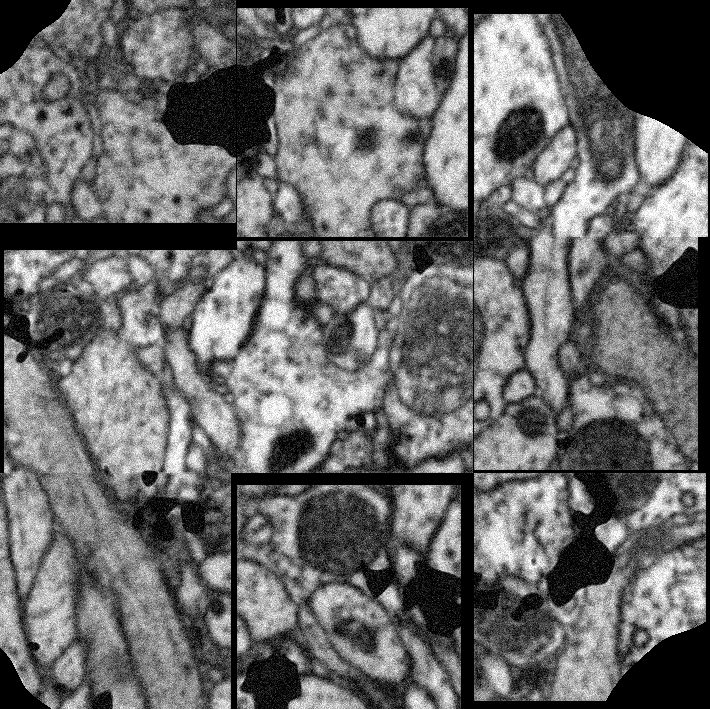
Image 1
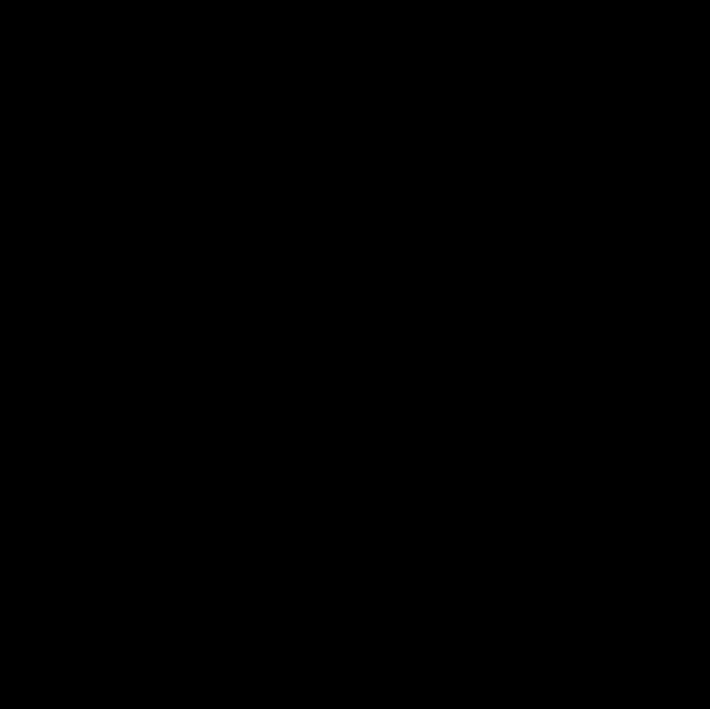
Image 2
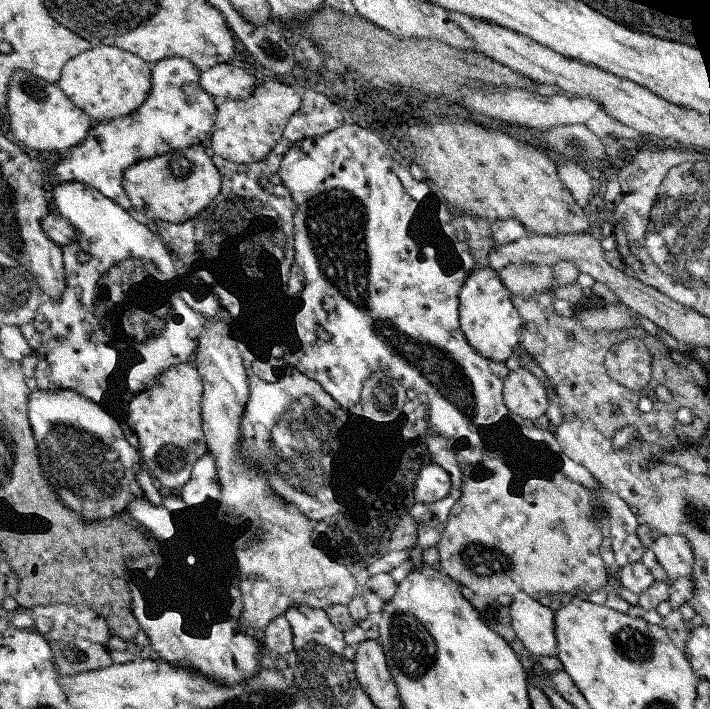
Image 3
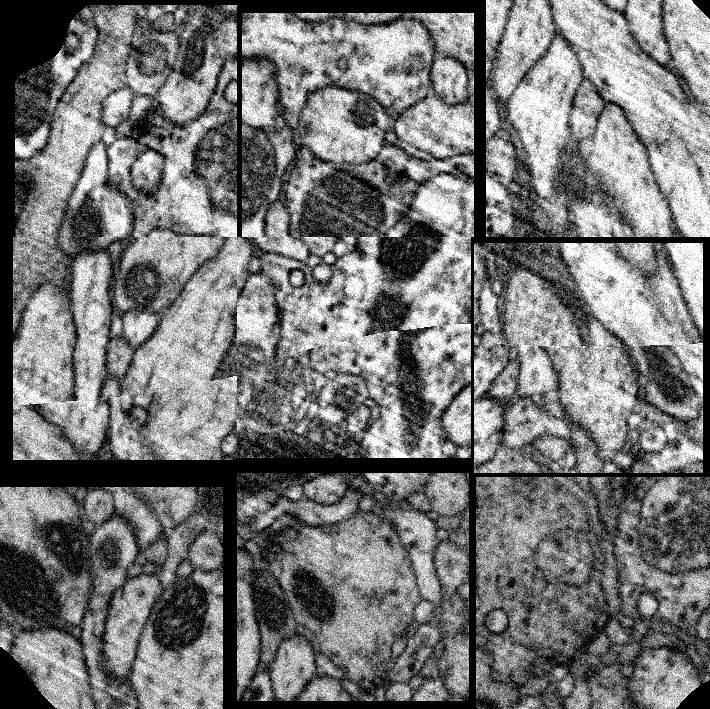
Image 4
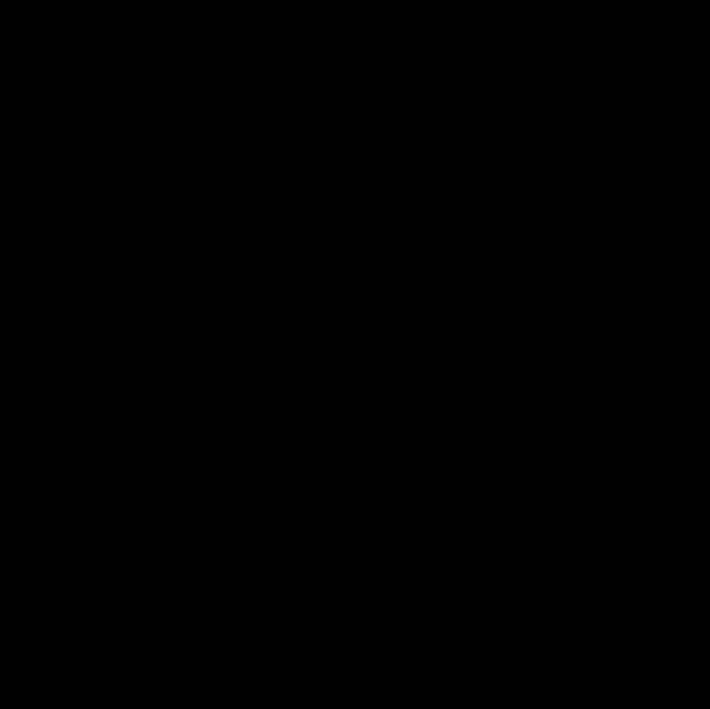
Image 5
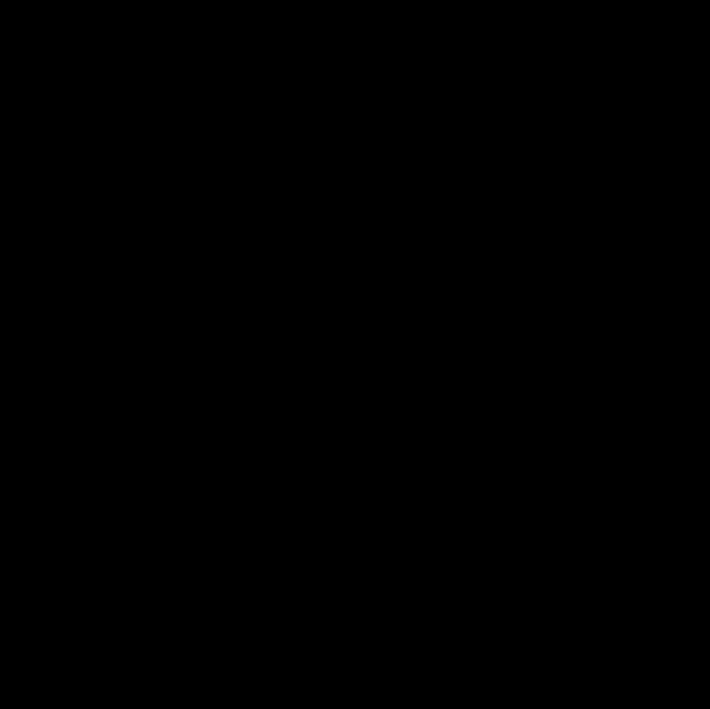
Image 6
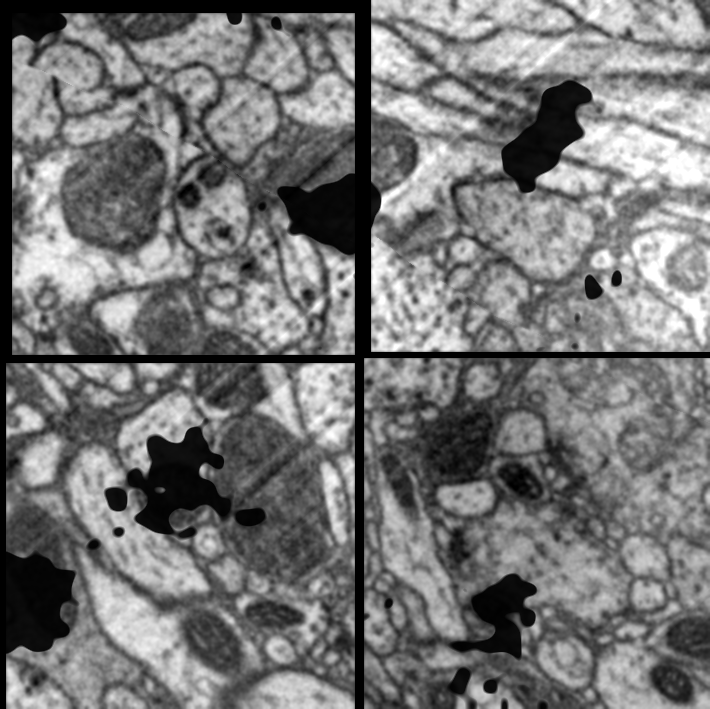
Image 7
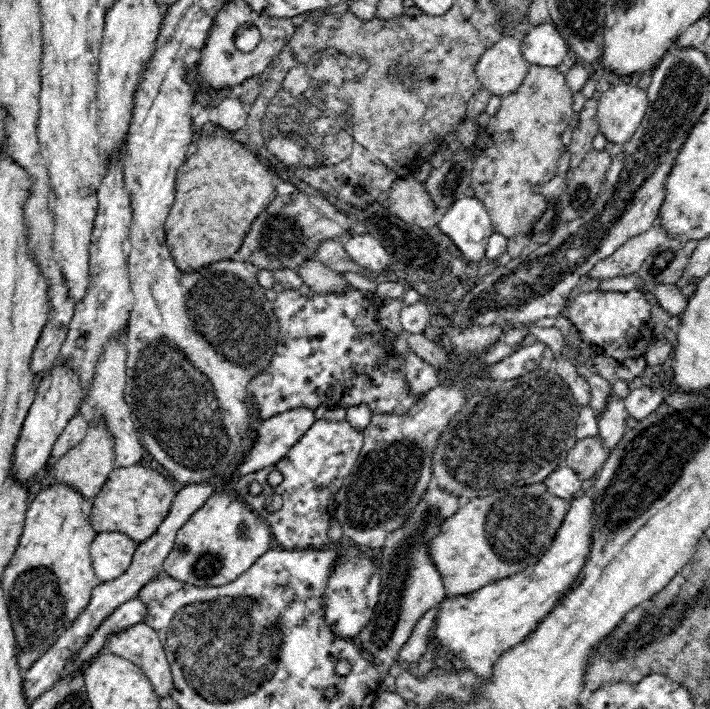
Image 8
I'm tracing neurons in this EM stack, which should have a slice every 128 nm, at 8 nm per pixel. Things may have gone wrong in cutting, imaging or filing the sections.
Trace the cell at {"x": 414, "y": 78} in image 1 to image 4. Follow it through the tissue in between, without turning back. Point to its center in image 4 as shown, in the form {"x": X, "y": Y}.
{"x": 292, "y": 670}

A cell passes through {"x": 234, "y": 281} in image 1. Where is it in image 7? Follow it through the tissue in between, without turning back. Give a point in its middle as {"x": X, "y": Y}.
{"x": 481, "y": 381}

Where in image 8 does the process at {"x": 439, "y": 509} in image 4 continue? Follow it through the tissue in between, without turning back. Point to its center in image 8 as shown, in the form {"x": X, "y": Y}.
{"x": 409, "y": 199}

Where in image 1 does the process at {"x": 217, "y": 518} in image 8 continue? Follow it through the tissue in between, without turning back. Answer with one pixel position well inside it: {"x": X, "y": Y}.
{"x": 360, "y": 629}

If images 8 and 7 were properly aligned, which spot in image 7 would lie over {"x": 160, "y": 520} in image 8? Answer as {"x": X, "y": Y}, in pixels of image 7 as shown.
{"x": 223, "y": 141}

